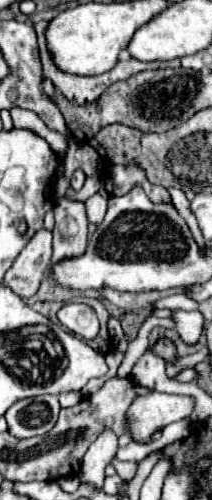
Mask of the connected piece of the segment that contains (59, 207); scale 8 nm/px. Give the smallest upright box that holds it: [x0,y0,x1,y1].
[52,198,88,262]

